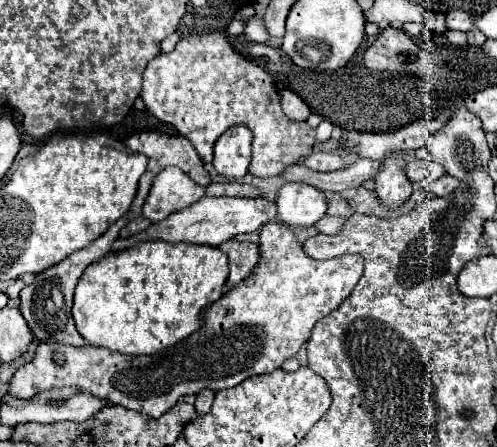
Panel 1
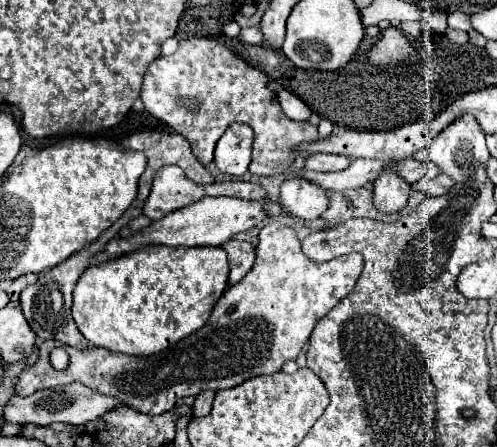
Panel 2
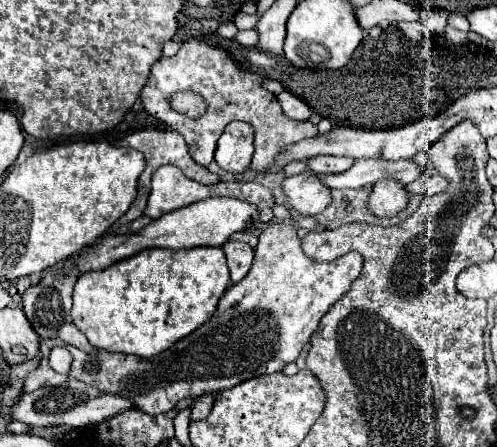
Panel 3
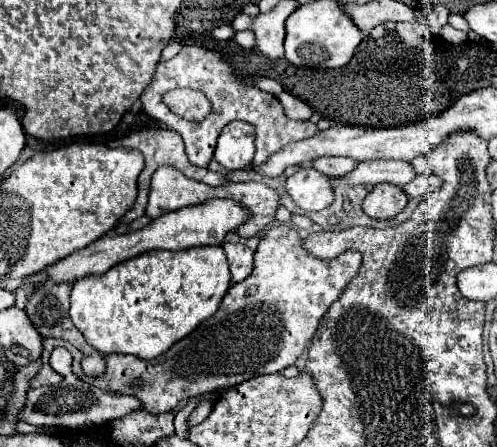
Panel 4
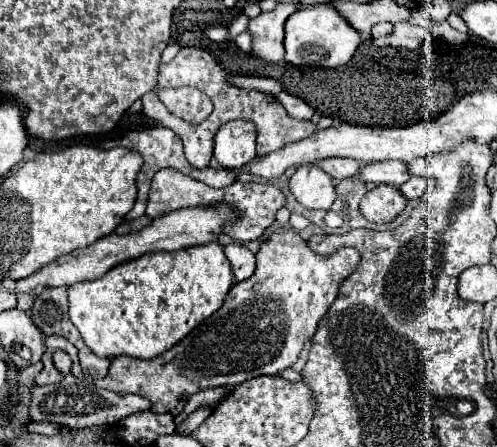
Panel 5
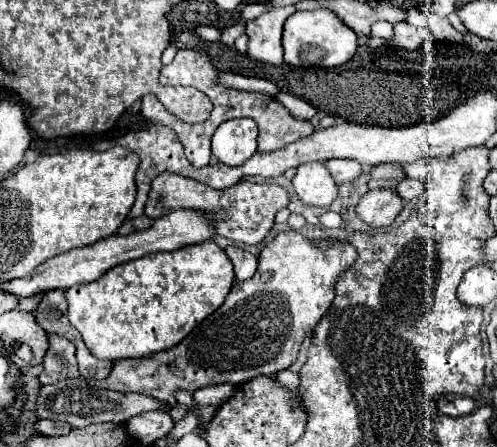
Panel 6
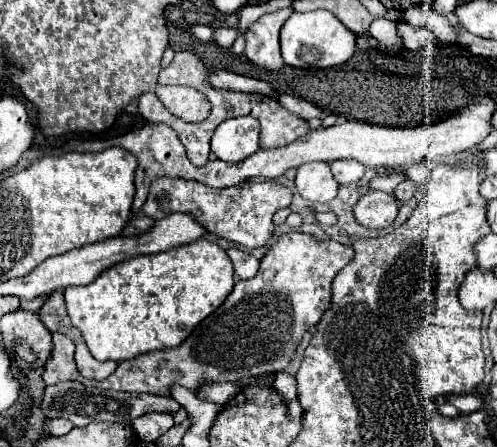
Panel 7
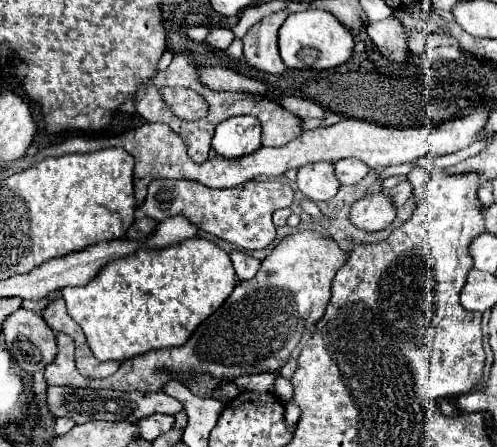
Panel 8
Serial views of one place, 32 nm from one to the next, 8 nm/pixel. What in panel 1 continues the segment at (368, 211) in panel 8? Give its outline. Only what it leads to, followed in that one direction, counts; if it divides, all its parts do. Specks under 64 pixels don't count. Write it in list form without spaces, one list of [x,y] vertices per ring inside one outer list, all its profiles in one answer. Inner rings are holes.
[[[388,156],[374,178],[378,202],[390,210],[400,208],[414,190],[414,184],[404,176],[406,158],[408,156]]]

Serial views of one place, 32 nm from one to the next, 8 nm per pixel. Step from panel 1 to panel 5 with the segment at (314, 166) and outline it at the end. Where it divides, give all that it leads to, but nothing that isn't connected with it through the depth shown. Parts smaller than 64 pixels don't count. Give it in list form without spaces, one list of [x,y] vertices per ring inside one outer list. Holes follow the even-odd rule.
[[[332,158],[332,160],[322,160],[318,164],[334,178],[334,182],[352,178],[360,170],[360,164],[356,164],[356,160],[348,160],[348,158]]]

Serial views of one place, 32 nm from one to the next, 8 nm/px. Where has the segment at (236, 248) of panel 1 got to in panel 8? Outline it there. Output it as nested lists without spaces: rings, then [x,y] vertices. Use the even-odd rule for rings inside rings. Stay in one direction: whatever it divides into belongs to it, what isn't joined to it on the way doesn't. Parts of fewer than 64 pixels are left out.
[[[232,252],[230,258],[234,262],[234,270],[240,280],[248,280],[248,278],[256,276],[256,272],[260,268],[260,260],[256,260],[254,256],[244,254],[244,252]]]

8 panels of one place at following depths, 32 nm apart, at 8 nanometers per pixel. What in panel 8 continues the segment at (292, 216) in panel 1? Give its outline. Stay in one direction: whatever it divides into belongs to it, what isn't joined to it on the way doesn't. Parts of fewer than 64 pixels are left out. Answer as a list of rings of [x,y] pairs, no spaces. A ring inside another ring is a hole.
[[[316,162],[316,164],[302,166],[298,170],[296,184],[298,184],[298,190],[314,202],[334,198],[340,188],[332,162]]]

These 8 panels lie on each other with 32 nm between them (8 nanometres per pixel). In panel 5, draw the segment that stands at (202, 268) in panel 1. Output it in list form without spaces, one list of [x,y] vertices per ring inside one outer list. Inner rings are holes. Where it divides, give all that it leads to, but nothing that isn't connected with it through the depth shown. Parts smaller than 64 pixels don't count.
[[[208,242],[176,252],[154,252],[124,262],[108,270],[102,278],[88,284],[74,284],[68,288],[70,322],[80,330],[86,346],[98,356],[112,360],[114,356],[152,358],[166,352],[182,338],[186,338],[202,320],[212,316],[224,302],[232,286],[232,266],[220,244]]]

